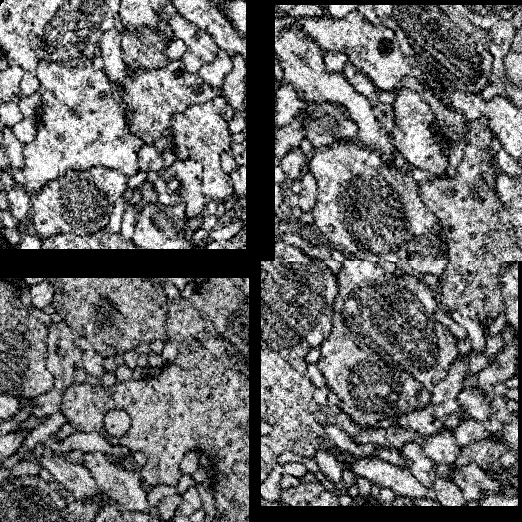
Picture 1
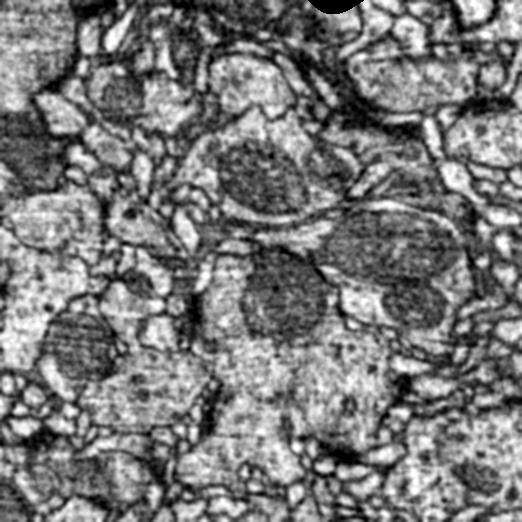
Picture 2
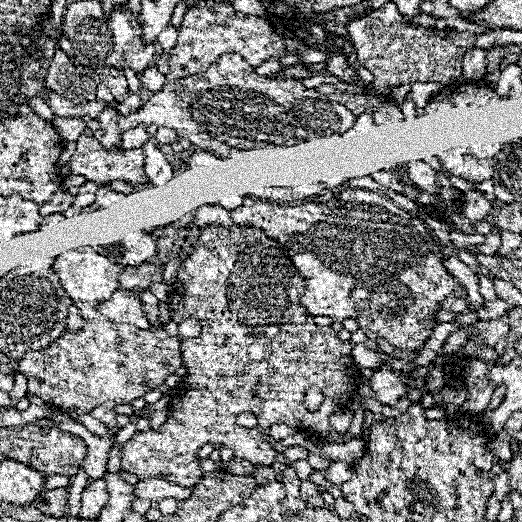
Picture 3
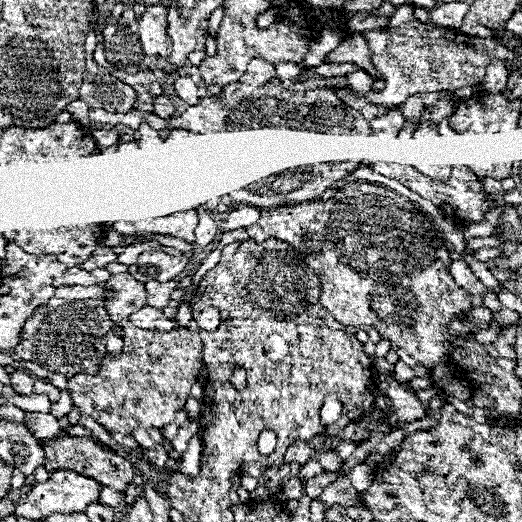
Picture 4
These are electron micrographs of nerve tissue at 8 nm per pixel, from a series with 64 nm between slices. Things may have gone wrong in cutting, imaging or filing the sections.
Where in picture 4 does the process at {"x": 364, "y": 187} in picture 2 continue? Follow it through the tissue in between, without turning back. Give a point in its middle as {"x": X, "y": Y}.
{"x": 388, "y": 125}

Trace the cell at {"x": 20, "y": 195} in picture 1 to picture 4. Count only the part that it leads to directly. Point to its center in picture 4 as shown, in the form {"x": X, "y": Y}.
{"x": 22, "y": 384}

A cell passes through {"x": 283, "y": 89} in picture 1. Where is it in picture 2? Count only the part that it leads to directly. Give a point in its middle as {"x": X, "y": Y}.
{"x": 143, "y": 168}

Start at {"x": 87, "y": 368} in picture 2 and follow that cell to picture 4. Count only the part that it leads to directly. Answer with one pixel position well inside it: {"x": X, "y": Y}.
{"x": 66, "y": 333}

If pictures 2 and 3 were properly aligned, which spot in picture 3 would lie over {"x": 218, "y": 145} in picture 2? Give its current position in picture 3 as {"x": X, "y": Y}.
{"x": 189, "y": 89}

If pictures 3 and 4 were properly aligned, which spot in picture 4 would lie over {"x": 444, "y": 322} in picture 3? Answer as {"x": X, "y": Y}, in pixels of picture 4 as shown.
{"x": 452, "y": 333}

